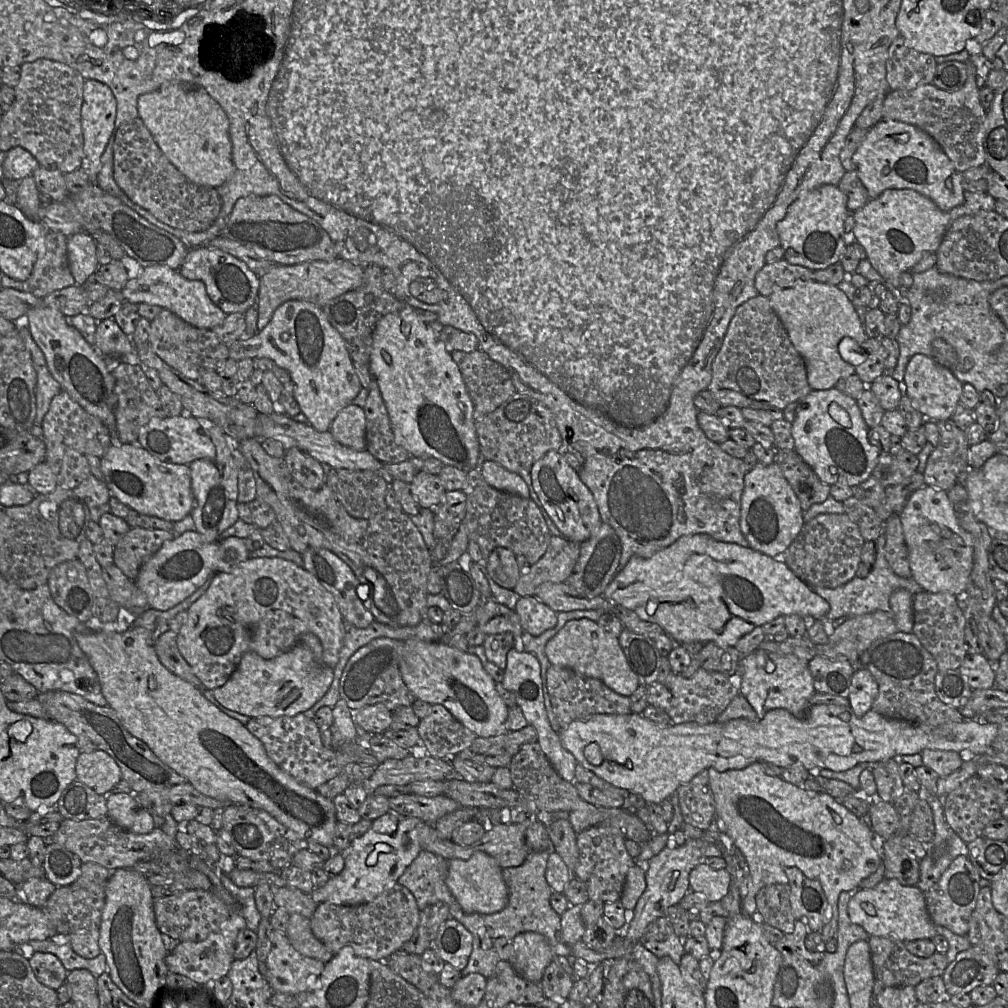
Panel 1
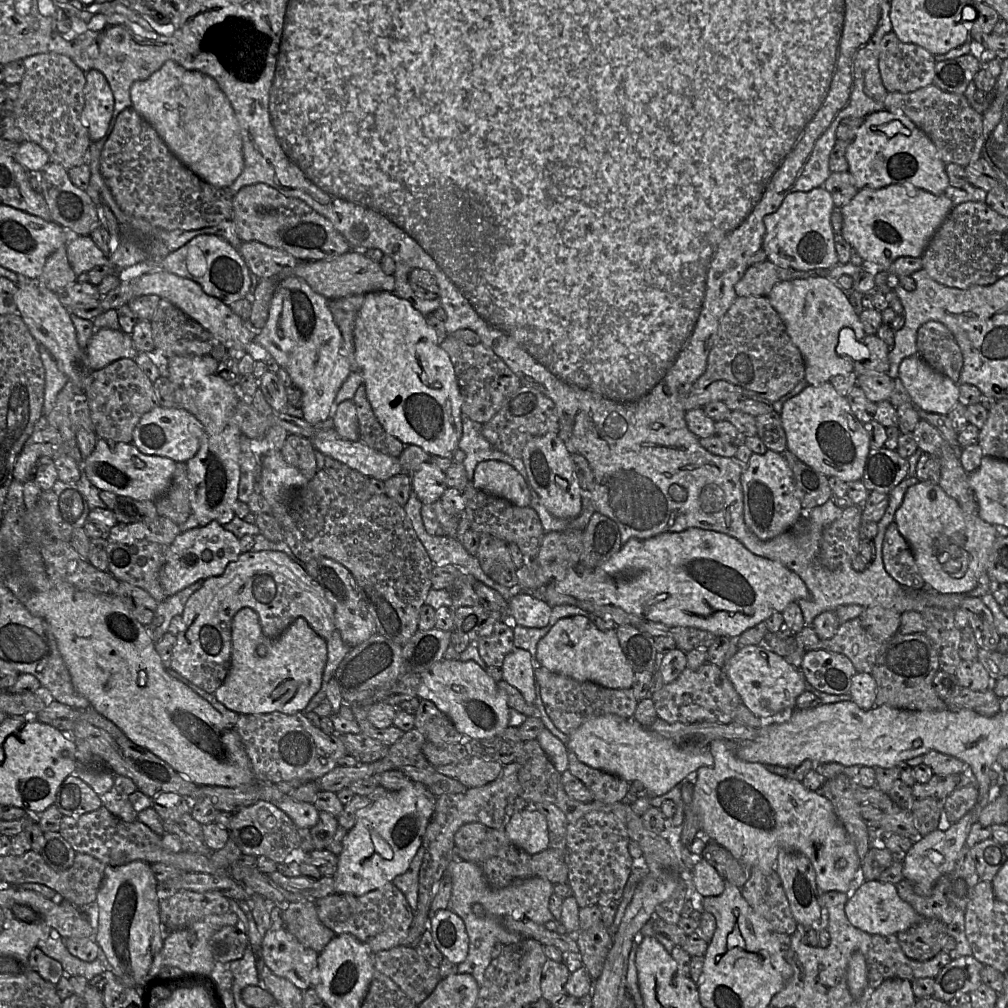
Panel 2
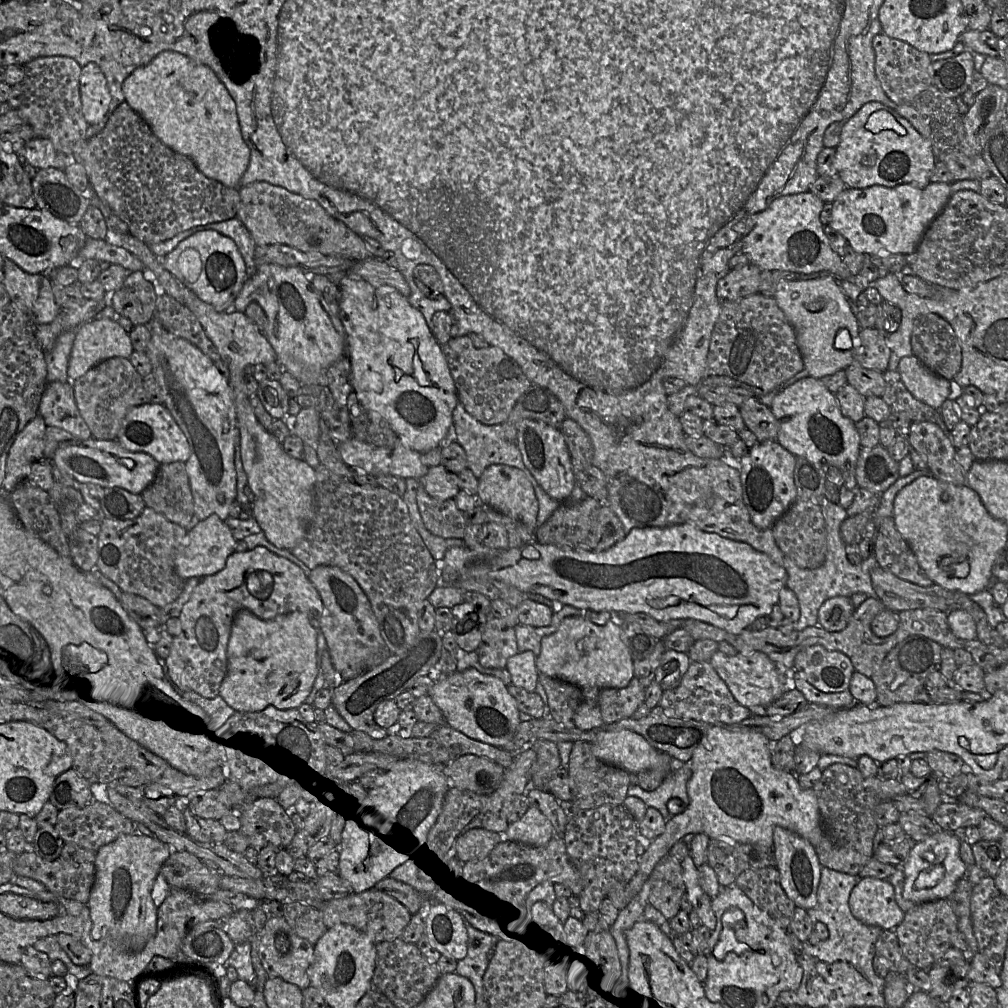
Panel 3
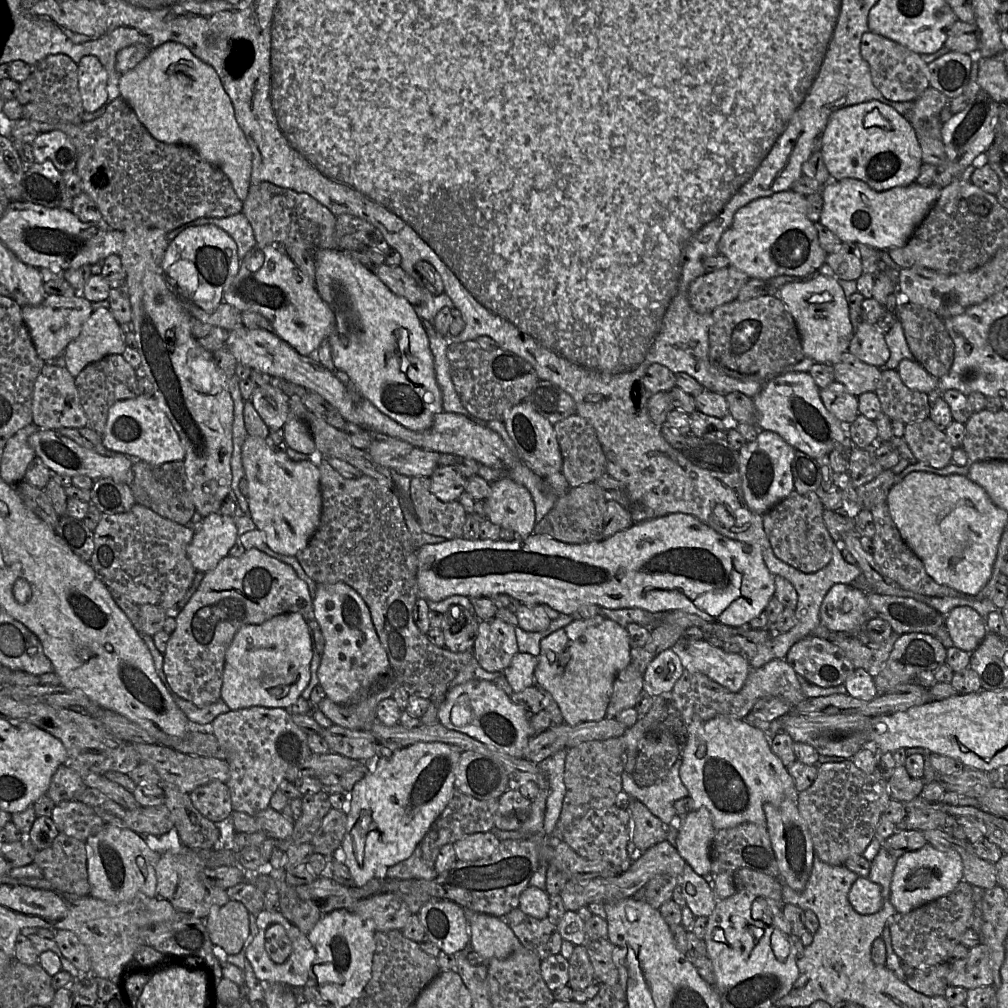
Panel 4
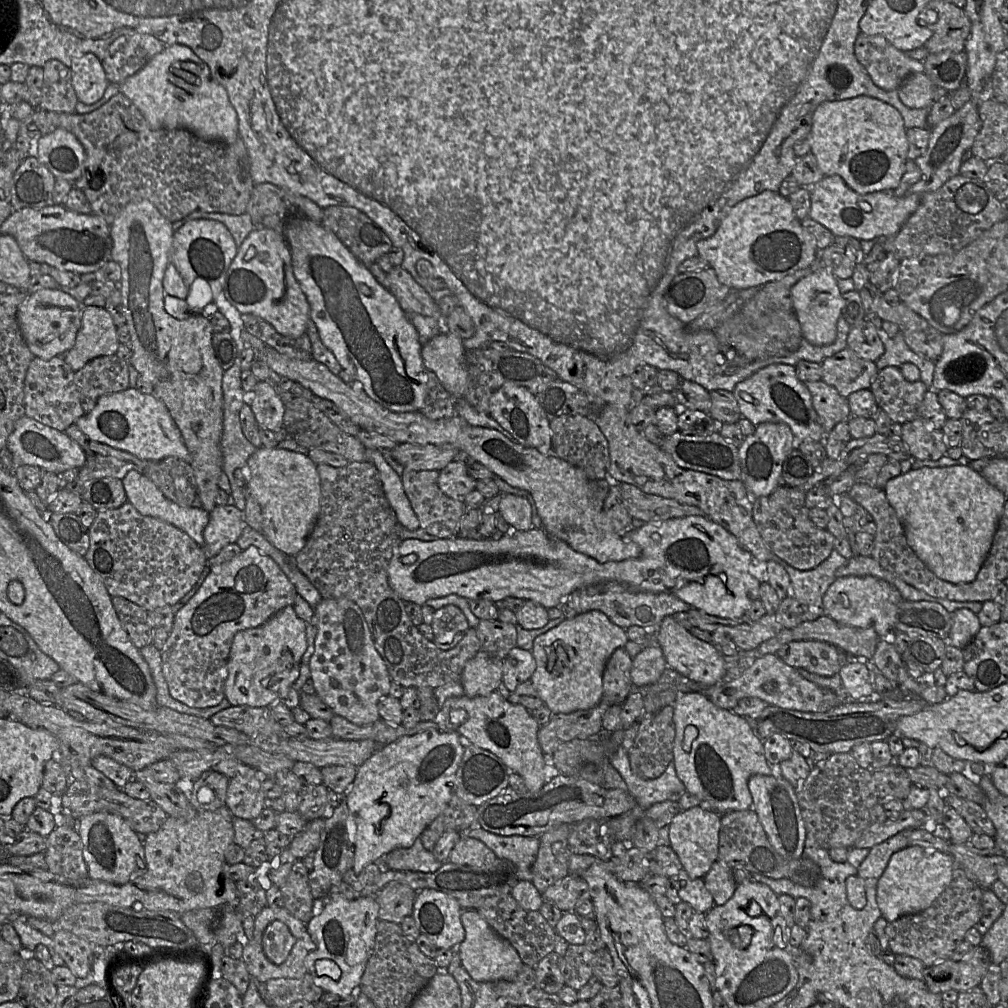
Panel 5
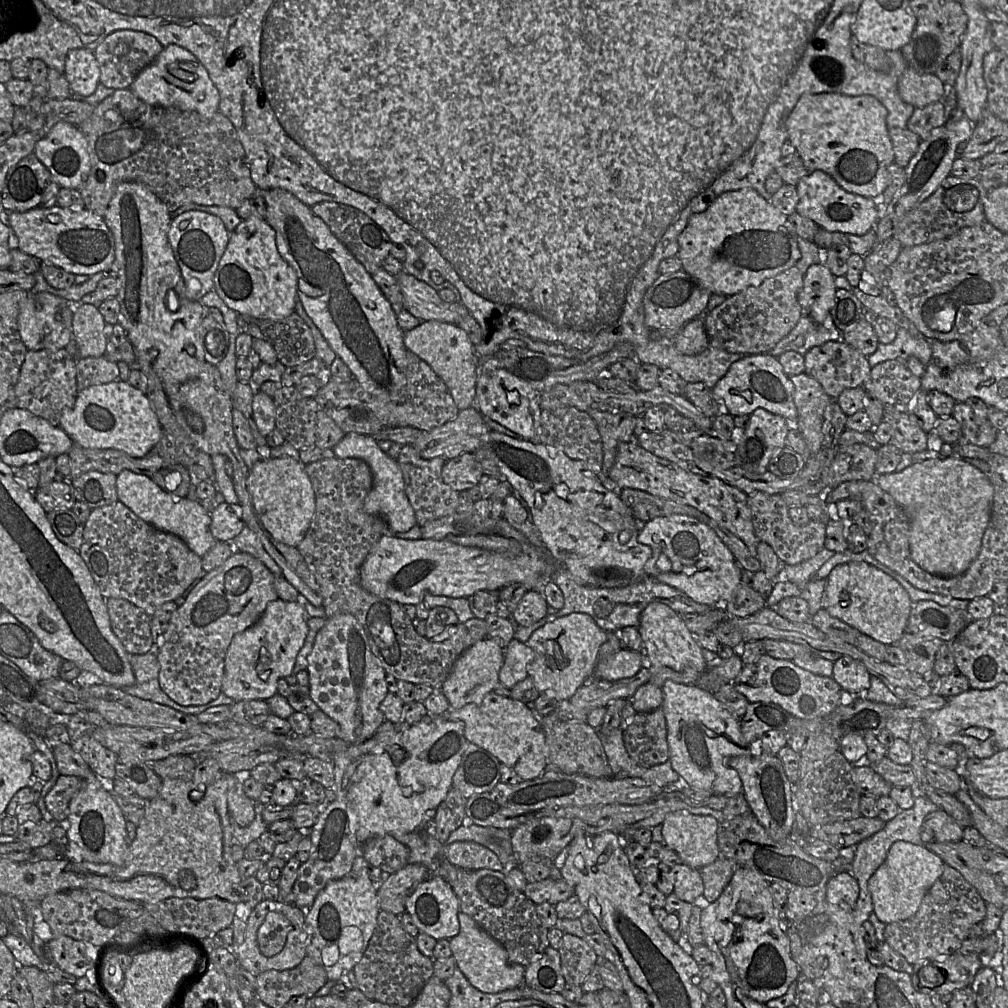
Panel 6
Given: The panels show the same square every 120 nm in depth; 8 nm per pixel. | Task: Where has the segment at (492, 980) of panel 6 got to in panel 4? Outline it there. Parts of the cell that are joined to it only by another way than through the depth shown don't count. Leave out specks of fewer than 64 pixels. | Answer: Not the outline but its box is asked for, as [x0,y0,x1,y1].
[468,913,521,962]

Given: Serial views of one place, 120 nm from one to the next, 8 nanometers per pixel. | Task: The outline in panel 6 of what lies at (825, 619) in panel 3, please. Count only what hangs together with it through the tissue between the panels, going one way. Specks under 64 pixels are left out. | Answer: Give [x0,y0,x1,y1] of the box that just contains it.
[824,561,912,646]

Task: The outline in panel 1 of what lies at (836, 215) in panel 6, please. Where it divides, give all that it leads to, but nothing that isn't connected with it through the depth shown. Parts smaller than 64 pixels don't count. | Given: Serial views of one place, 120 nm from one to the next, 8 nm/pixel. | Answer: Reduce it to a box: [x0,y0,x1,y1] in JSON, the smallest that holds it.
[852,189,951,290]

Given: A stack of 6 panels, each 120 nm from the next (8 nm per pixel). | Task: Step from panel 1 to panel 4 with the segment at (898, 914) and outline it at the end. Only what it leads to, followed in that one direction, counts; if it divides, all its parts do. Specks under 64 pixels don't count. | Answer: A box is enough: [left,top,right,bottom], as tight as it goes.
[848,877,883,914]

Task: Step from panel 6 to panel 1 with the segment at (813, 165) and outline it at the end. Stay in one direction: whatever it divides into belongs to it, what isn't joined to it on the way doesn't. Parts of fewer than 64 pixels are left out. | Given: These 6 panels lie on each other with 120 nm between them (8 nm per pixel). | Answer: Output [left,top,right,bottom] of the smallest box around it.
[853,119,964,212]

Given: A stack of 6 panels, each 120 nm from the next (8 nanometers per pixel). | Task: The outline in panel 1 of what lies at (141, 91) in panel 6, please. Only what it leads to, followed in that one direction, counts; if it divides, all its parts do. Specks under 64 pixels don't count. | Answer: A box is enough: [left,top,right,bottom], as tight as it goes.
[138,84,235,188]

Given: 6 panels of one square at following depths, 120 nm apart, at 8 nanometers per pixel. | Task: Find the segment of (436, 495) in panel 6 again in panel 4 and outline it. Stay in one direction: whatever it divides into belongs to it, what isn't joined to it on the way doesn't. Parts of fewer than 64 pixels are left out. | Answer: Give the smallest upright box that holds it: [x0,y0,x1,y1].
[411,477,467,539]

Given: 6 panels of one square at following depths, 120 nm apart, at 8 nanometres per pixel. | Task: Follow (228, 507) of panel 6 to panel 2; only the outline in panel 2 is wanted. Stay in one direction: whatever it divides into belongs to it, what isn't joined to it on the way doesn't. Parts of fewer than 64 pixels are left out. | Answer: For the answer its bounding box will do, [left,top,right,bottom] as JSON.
[160,521,242,597]

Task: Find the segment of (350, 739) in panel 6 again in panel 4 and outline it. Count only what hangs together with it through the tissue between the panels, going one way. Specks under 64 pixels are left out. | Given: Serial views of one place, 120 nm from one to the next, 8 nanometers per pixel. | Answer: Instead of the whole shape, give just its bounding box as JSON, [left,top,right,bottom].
[313,582,390,703]

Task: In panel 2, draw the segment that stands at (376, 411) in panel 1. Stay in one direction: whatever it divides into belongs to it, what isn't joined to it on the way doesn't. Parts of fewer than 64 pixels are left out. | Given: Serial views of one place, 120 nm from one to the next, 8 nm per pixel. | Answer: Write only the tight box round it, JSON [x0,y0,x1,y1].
[352,383,405,458]

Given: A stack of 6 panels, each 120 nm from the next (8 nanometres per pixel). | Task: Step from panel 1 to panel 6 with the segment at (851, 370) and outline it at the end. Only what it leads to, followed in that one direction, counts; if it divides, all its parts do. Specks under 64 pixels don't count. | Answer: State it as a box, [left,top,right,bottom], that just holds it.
[798,263,837,324]

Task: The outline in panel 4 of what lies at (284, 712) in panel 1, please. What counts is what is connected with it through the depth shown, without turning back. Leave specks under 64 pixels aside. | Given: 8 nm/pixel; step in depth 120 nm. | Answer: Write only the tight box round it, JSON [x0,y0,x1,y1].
[221,612,313,710]

